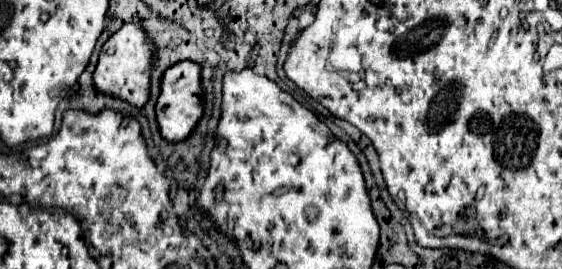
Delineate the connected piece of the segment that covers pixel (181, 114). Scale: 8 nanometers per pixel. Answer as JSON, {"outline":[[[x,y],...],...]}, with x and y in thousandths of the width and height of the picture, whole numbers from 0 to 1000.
{"outline":[[[320,227],[306,249],[299,249],[288,279],[285,353],[278,383],[278,450],[285,472],[285,502],[295,524],[324,524],[331,517],[349,450],[359,428],[359,383],[356,383],[356,242],[345,227]]]}

